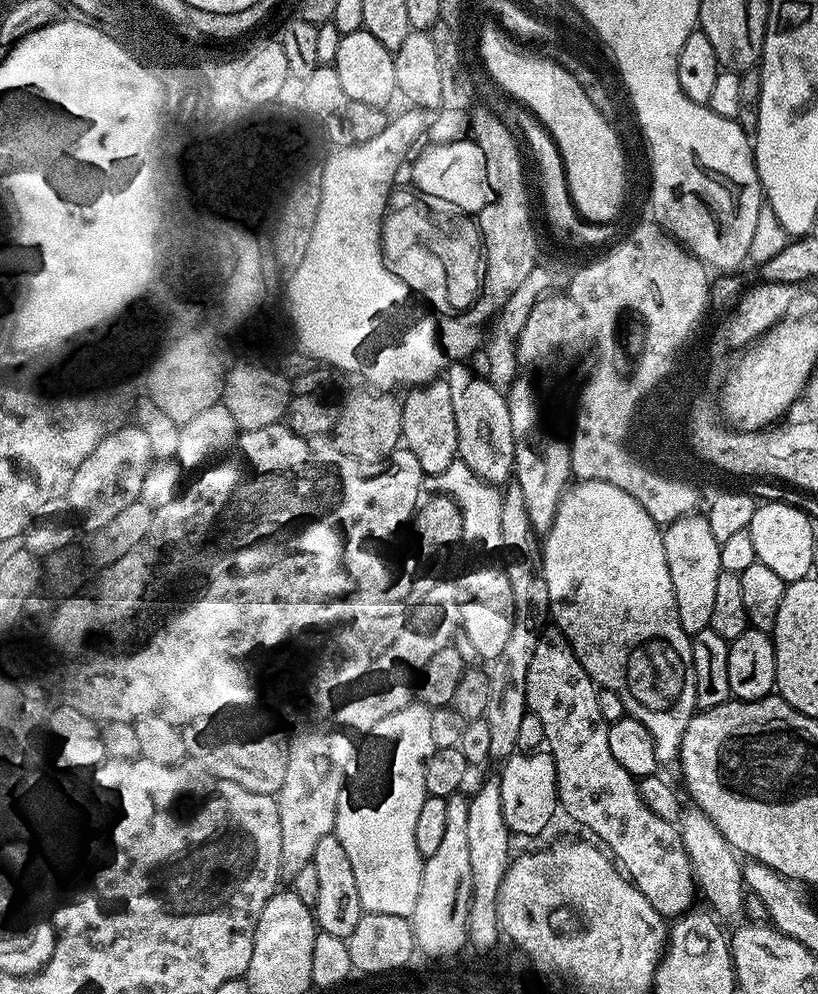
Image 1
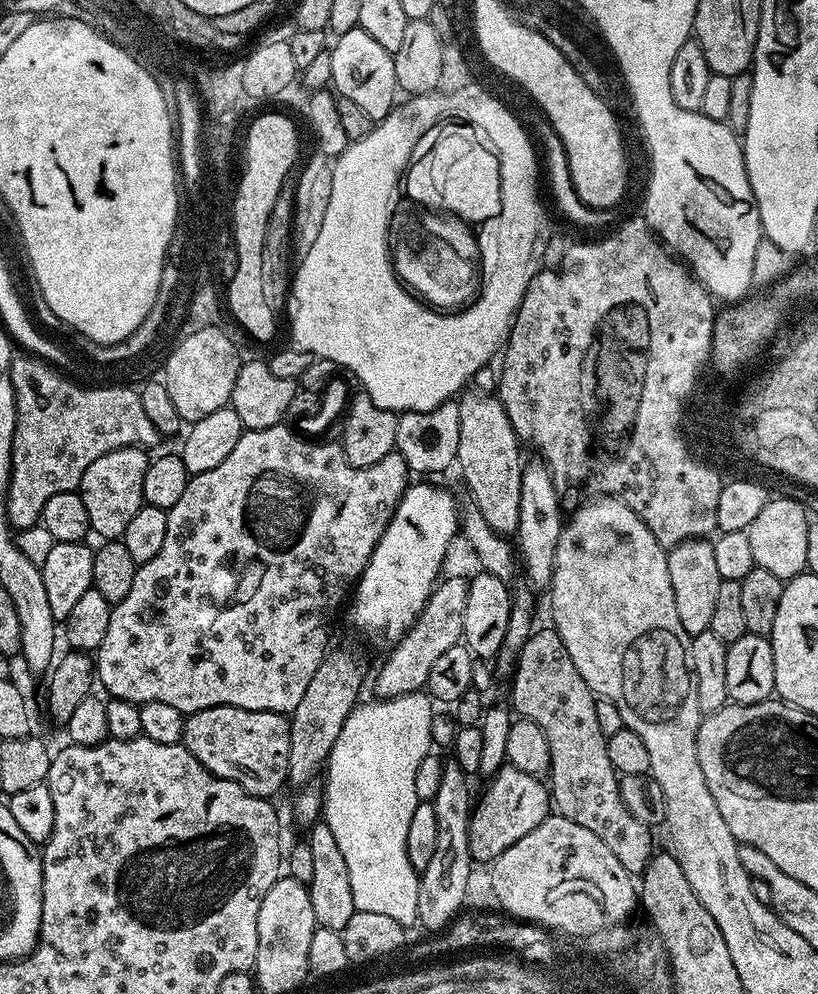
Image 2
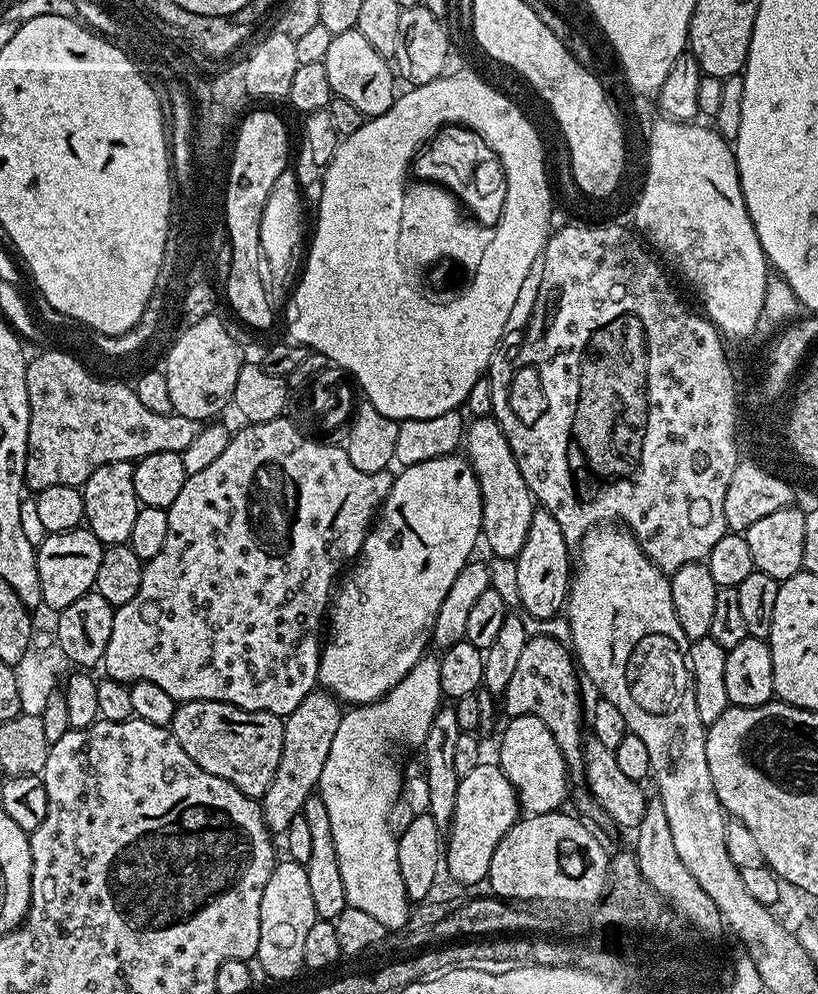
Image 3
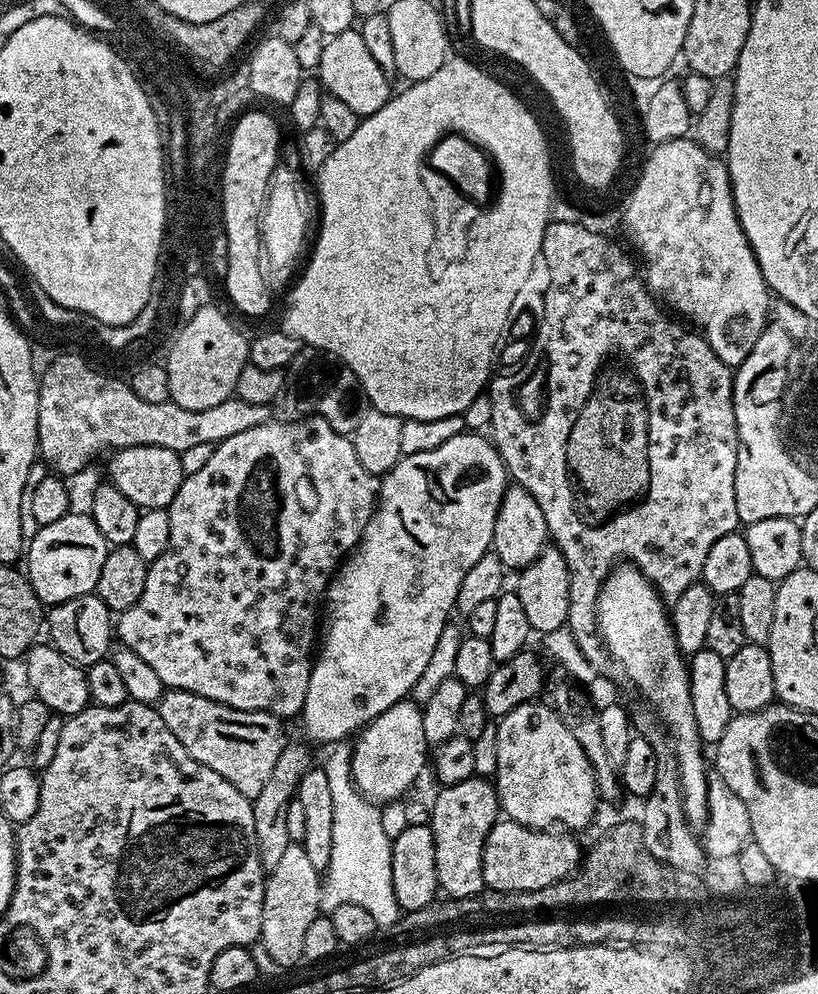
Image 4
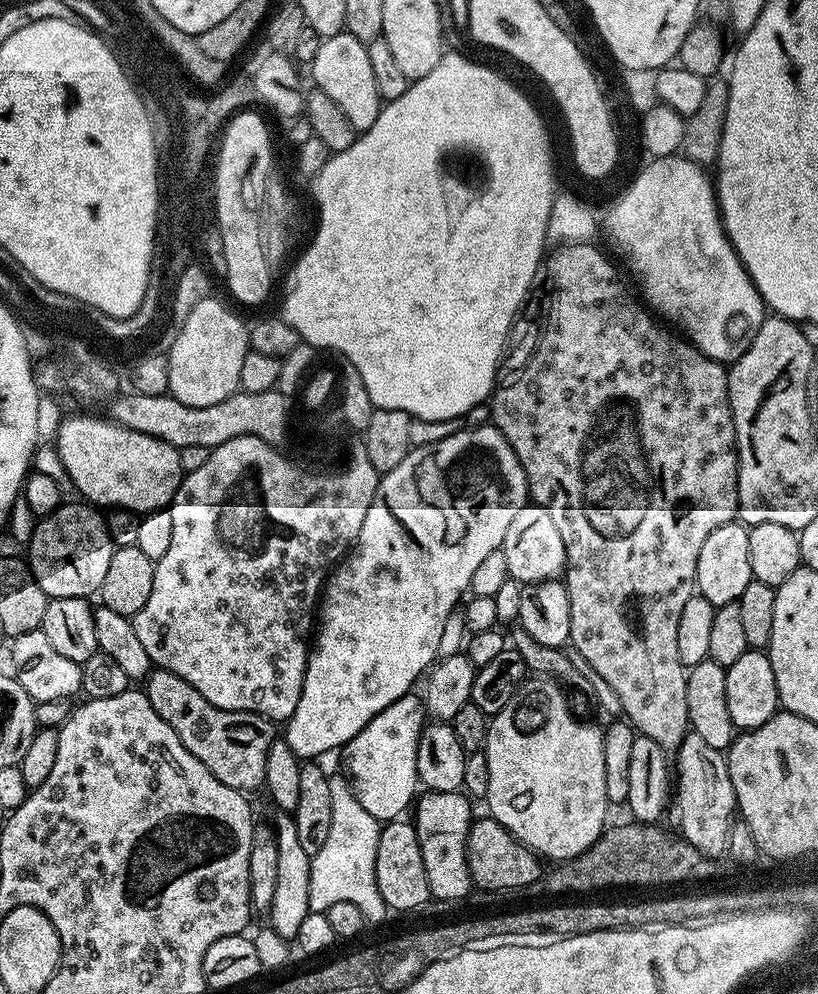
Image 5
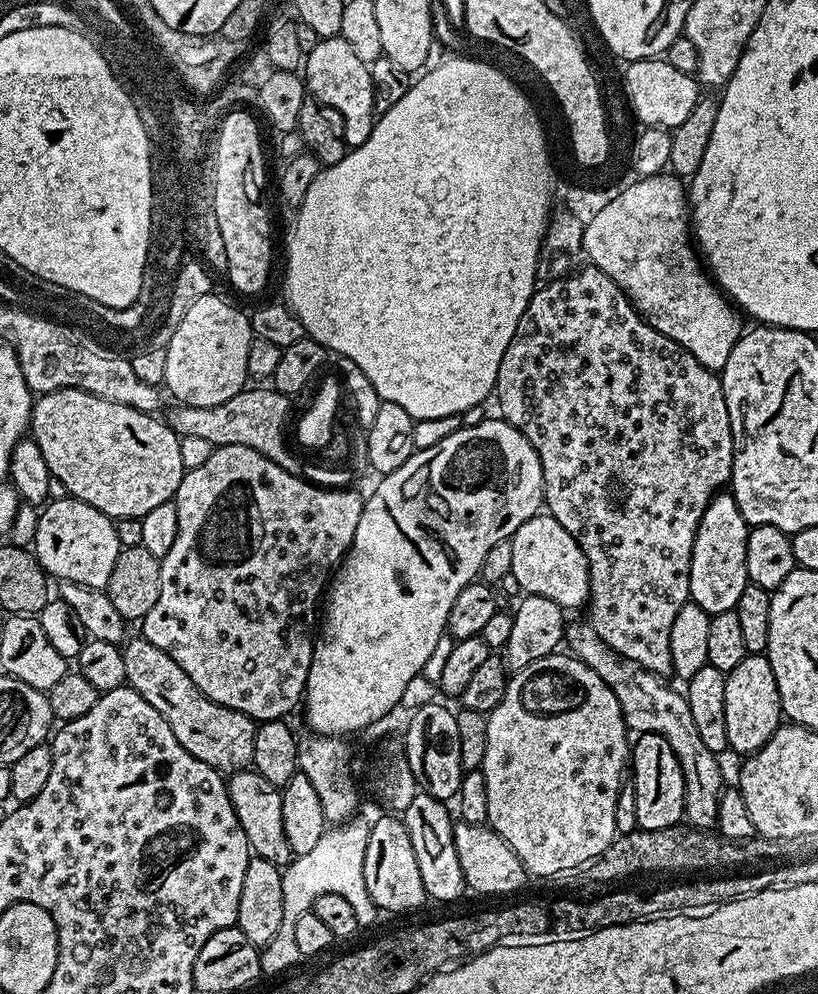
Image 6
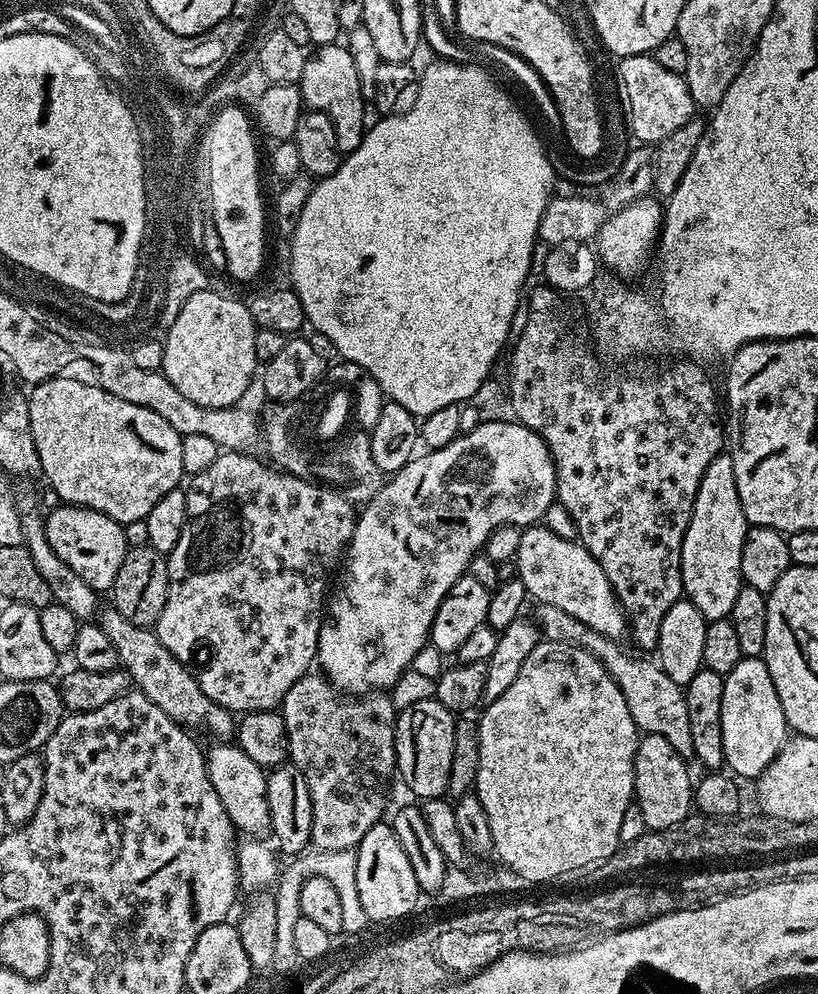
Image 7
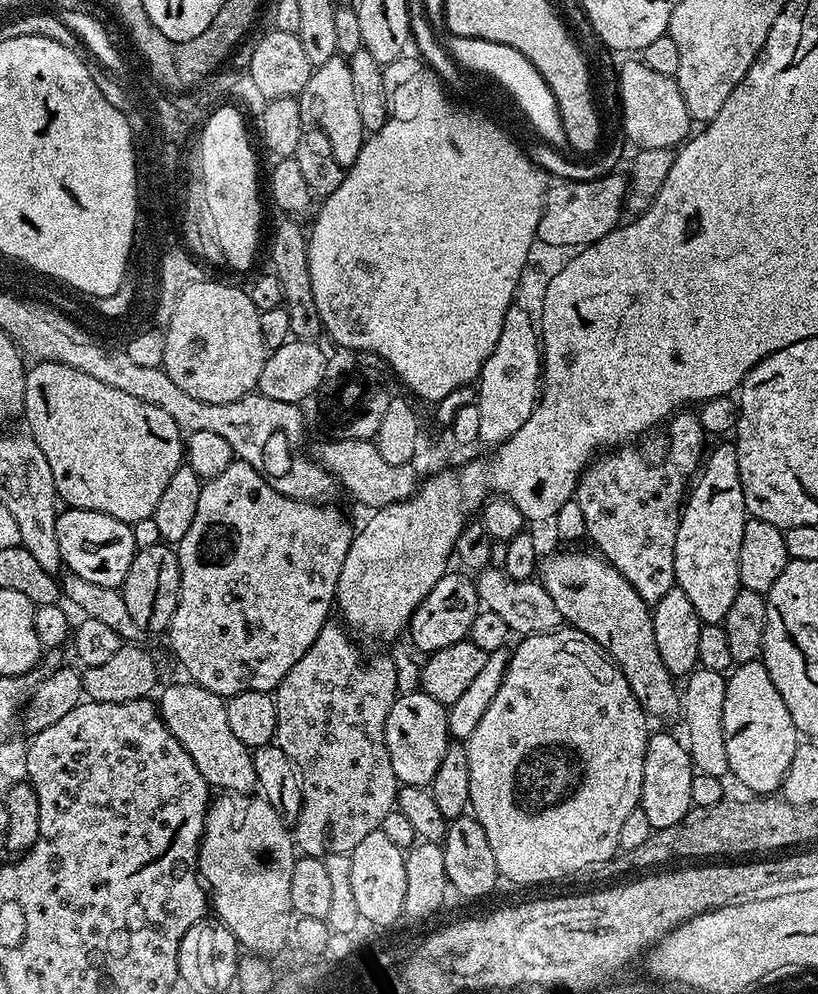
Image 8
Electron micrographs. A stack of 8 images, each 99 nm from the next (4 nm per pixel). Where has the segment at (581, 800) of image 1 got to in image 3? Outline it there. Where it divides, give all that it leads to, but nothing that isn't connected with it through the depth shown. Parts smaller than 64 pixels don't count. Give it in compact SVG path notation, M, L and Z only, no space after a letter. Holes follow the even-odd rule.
M529 635L525 642L518 666L511 675L510 684L502 697L505 717L533 716L542 718L562 750L569 773L584 771L583 748L586 737L586 704L580 701L578 665L569 645L552 636ZM577 676L577 677L576 677ZM504 703L504 704L503 704Z

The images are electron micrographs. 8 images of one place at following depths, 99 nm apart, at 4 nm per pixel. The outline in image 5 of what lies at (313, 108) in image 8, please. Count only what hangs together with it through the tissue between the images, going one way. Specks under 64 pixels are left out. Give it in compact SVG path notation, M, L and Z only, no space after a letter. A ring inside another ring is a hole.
M345 30L333 36L323 37L318 46L318 54L314 54L312 59L310 71L311 83L321 88L338 105L338 110L346 114L346 122L350 122L356 133L370 130L370 126L378 122L382 101L378 94L378 85L374 82L374 69L370 66L368 46L354 38L354 34Z

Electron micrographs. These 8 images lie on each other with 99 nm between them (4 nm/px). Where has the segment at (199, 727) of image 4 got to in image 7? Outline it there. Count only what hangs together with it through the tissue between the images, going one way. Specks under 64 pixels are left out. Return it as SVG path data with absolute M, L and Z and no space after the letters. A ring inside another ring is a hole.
M111 606L99 609L98 623L102 630L106 630L110 642L114 642L114 650L118 650L119 667L128 673L131 683L138 691L146 698L150 698L150 702L154 702L158 710L162 710L162 714L166 714L176 724L187 726L189 729L205 724L216 738L228 738L233 735L233 713L218 706L210 698L206 698L206 694L192 677L191 670L182 662L178 662L178 658L174 658L174 654L170 654L166 646L162 646L162 642L156 637L152 628L134 626L134 622L122 618L122 614L118 614L118 610Z

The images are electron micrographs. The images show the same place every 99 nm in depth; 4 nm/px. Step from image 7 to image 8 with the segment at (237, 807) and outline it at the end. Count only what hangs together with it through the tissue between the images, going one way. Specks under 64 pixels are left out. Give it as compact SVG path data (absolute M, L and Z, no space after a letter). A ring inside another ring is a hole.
M172 684L164 693L159 693L158 715L164 724L182 742L182 750L194 758L198 774L206 778L210 786L216 784L228 794L248 794L257 787L252 752L245 744L238 742L230 721L226 719L225 697L206 690L200 684Z

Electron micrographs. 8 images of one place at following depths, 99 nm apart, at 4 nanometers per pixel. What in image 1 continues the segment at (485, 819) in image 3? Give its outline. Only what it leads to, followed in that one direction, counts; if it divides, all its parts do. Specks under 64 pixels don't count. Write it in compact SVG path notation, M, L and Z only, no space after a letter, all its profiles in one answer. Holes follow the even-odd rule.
M516 750L503 761L504 769L498 772L500 778L500 789L502 790L502 818L506 820L509 833L520 836L536 836L548 828L552 815L558 812L558 801L556 799L556 767L552 761L552 755L546 750L533 750L522 752Z

